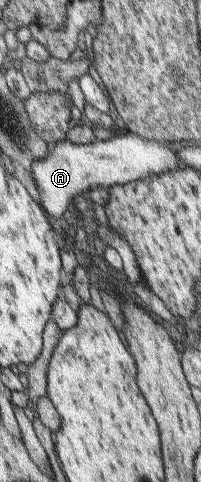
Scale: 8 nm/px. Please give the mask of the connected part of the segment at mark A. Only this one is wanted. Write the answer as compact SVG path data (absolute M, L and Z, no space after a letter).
M127 129L124 135L116 132L109 140L102 142L95 139L90 145L73 144L68 140L57 142L48 148L45 157L30 165L30 173L41 207L50 218L55 219L54 223L59 223L75 197L85 196L93 187L110 188L136 182L151 174L178 169L179 165L176 153L163 147L163 143L141 137Z

